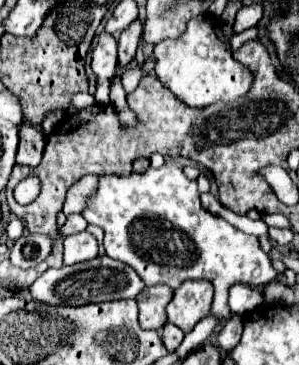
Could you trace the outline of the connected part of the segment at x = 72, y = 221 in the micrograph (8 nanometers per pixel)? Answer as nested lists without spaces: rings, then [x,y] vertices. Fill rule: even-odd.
[[[71,214],[65,222],[65,226],[61,228],[61,234],[73,234],[73,232],[83,232],[87,228],[87,222],[81,214]]]

